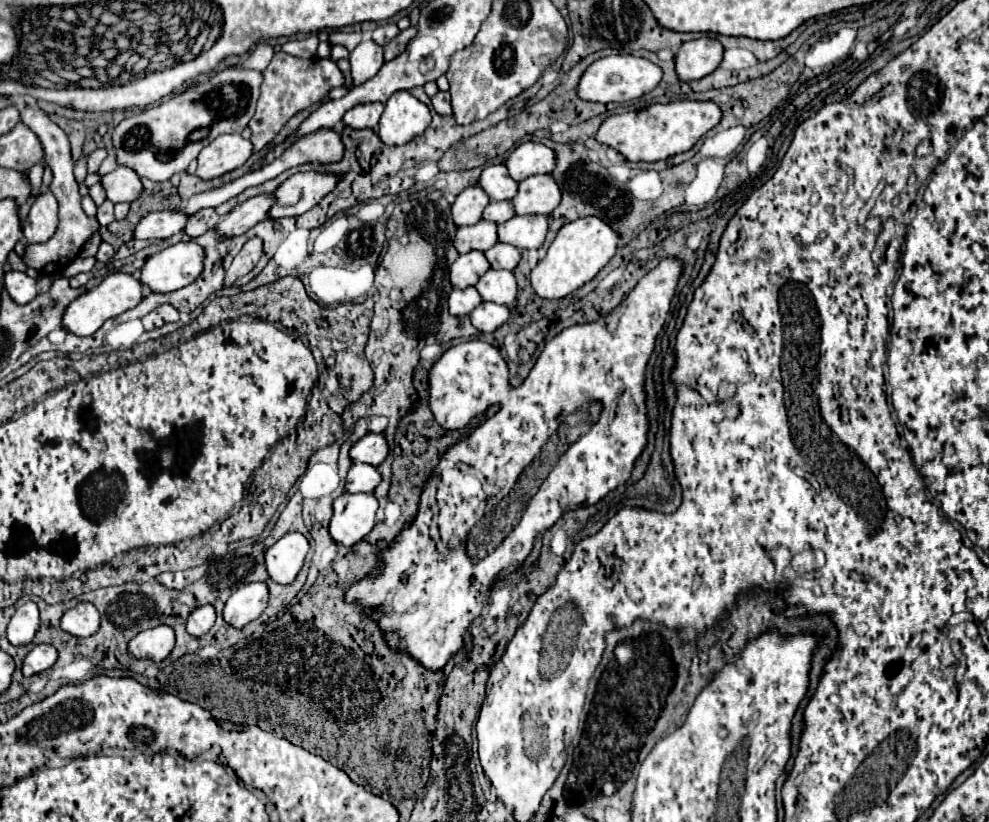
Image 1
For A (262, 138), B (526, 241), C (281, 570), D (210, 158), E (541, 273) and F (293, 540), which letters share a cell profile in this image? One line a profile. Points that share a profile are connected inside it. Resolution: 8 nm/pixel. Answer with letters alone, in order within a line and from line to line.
A
B
C F
D
E

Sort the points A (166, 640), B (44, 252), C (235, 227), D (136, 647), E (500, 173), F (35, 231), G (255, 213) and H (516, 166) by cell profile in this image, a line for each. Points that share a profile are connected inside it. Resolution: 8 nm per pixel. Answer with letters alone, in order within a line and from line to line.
A D
B
C G
E
F
H

